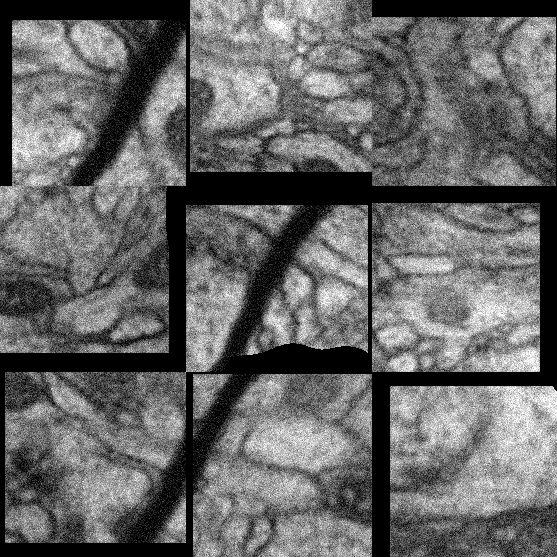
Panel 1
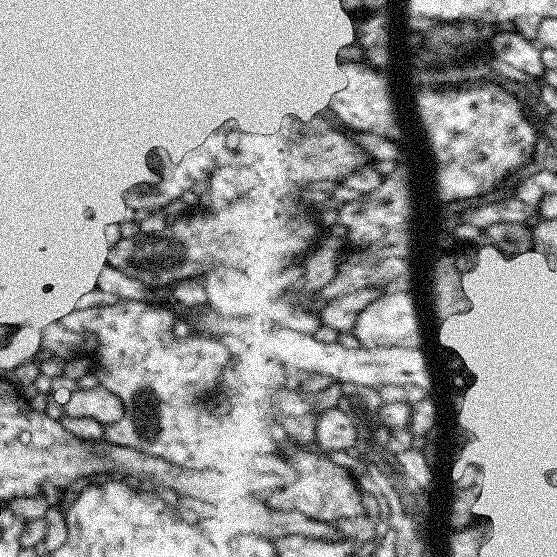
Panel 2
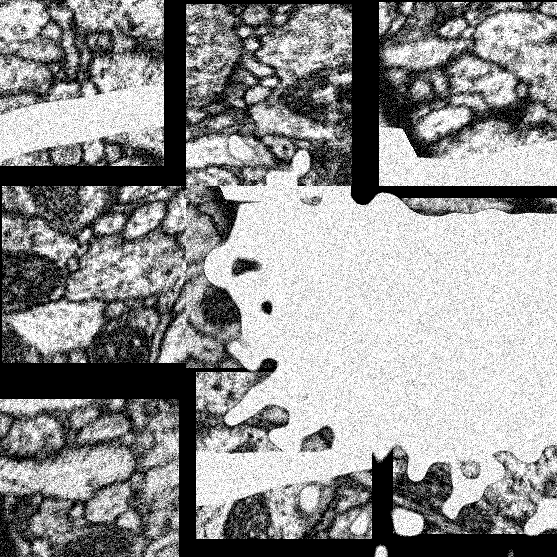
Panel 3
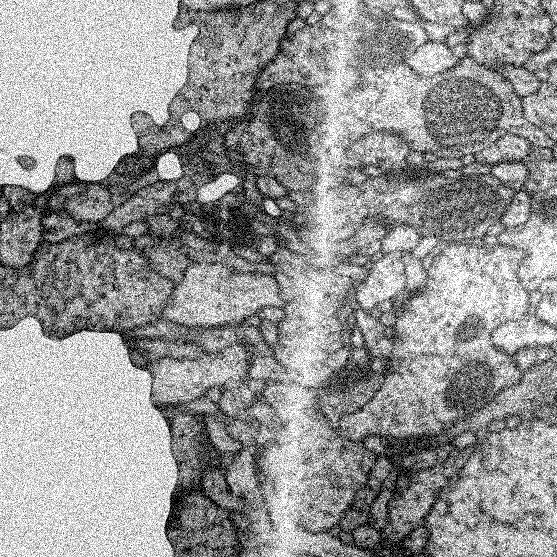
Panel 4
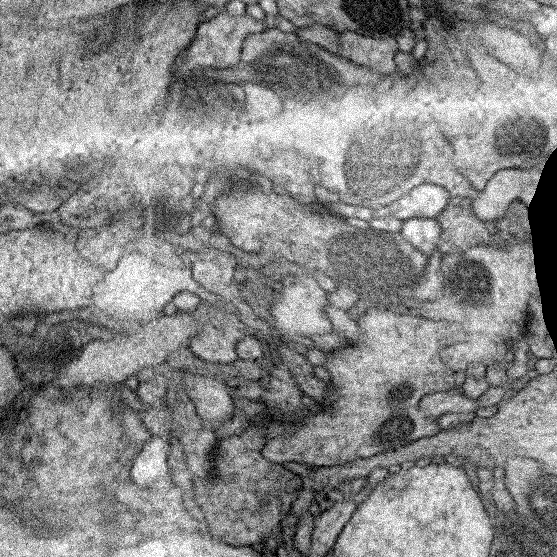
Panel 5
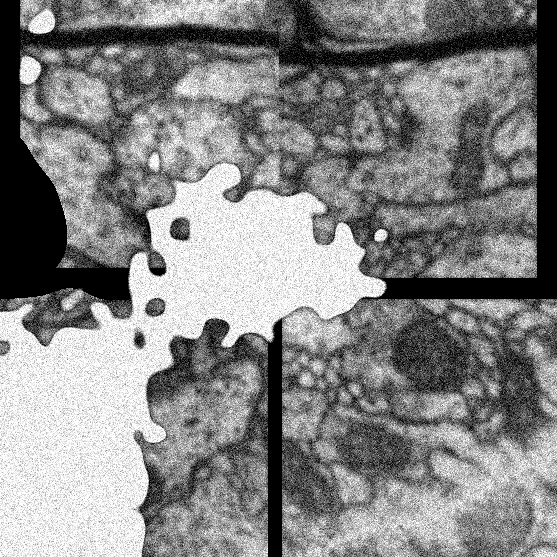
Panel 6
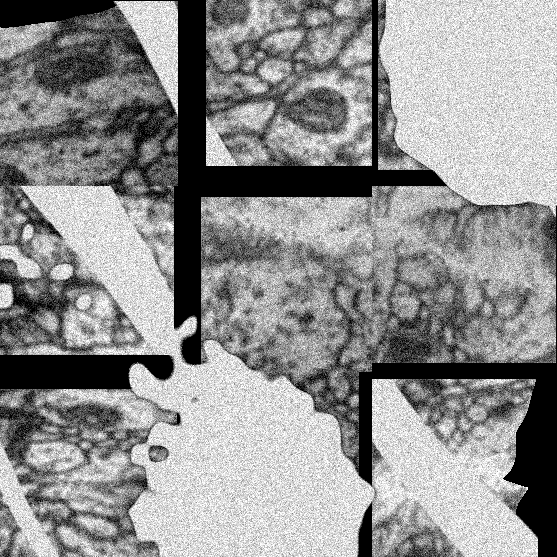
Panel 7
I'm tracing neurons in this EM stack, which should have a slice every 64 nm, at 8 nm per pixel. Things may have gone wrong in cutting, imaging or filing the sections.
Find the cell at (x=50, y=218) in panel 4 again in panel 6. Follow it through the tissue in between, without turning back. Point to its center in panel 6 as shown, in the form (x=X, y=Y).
(x=72, y=2)

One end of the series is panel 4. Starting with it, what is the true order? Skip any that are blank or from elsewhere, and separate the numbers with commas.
4, 5, 6, 2, 1, 7, 3

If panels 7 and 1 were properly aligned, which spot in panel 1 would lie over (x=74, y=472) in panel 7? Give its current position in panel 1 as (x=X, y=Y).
(x=76, y=59)

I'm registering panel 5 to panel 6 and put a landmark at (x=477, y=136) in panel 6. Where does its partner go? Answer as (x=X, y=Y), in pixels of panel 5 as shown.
(x=403, y=406)

